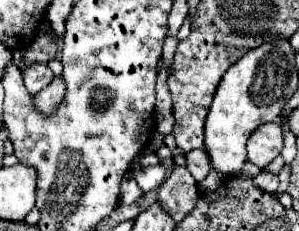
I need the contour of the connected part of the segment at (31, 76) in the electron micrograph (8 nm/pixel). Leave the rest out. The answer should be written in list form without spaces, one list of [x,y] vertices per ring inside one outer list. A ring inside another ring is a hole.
[[[42,65],[42,67],[36,67],[36,71],[22,71],[22,79],[24,79],[24,85],[26,89],[30,91],[30,95],[36,95],[38,91],[42,91],[44,87],[48,87],[50,79],[52,79],[52,71]],[[42,69],[42,71],[40,71]]]

